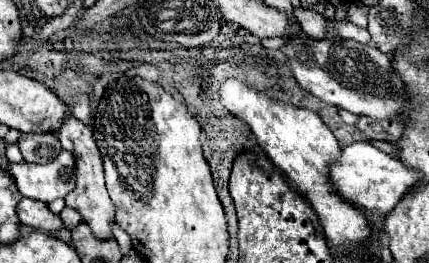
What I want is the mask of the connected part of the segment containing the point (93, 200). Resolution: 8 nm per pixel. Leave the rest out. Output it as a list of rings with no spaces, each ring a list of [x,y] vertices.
[[[67,116],[67,120],[63,122],[63,128],[57,132],[57,138],[59,138],[63,150],[71,150],[77,158],[77,188],[65,198],[65,204],[81,214],[81,218],[91,226],[91,230],[97,238],[111,238],[111,222],[115,220],[115,206],[105,188],[103,160],[101,160],[101,152],[97,150],[95,140],[93,140],[93,132],[85,124],[75,120],[73,116]]]

